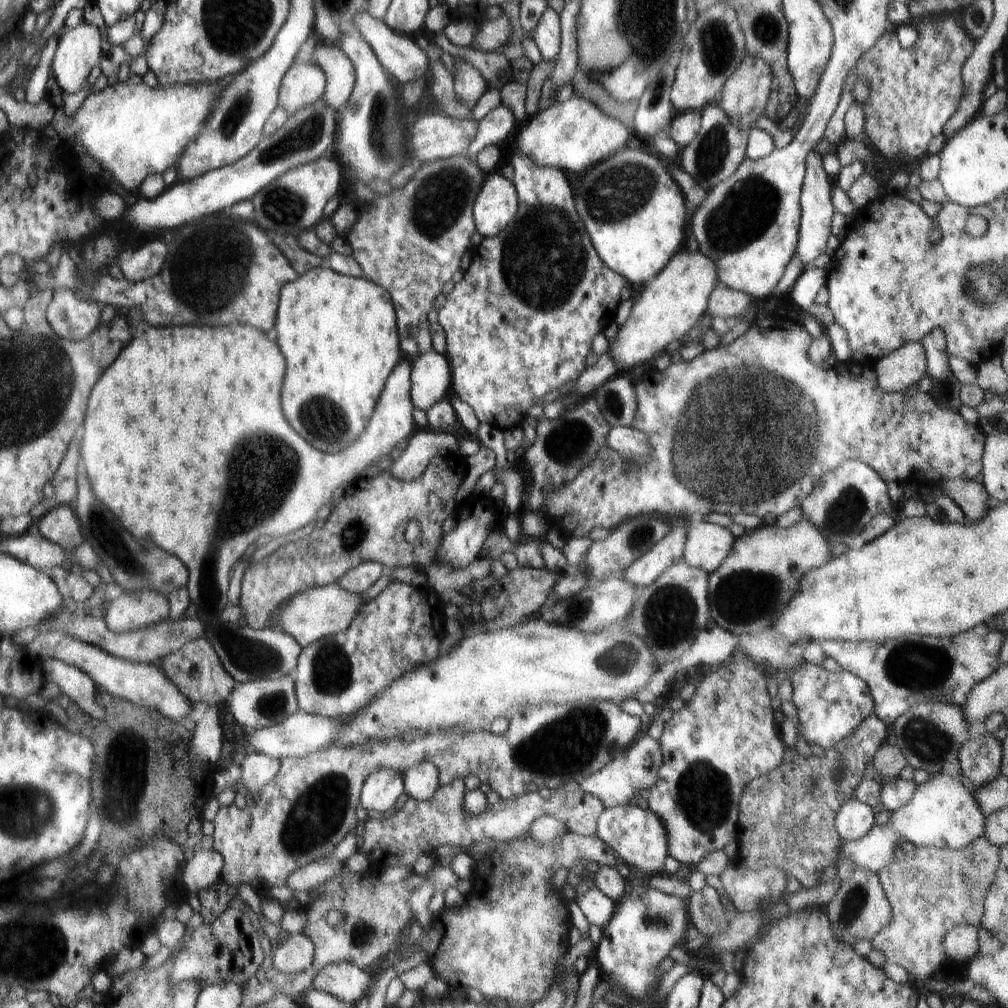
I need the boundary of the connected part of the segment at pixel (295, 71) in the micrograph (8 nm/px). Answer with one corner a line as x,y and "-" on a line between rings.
292,63
282,79
278,106
284,108
290,118
292,114
300,112
310,104
316,104
323,97
325,82
324,72
316,64

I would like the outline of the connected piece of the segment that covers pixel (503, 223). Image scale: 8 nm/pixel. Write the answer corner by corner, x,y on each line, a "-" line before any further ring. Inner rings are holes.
500,170
486,174
473,206
473,220
476,230
486,238
498,236
501,230
511,223
517,210
518,196
513,182
506,179

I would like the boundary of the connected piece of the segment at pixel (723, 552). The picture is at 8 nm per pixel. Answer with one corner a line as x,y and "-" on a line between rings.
701,519
687,524
686,546
682,559
688,566
713,573
732,552
736,537
724,526

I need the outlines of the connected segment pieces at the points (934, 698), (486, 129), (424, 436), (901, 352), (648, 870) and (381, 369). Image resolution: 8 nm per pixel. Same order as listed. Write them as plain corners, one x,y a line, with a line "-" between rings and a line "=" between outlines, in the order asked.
978,626
956,636
908,636
882,644
870,641
816,641
822,646
824,654
838,662
842,670
851,672
867,683
876,716
890,728
908,708
921,702
952,703
964,707
972,688
1001,666
1000,650
1004,639
1000,631
=
498,104
484,118
476,121
476,136
470,143
466,154
470,160
475,160
477,154
486,146
500,145
513,134
516,128
514,114
508,106
=
424,424
418,427
407,441
408,446
393,460
390,470
390,474
401,481
412,482
420,478
432,458
459,452
457,436
447,432
432,432
432,429
=
908,342
872,364
878,384
886,392
905,392
927,376
926,354
921,343
=
631,803
616,808
605,808
597,818
596,835
632,868
638,868
648,878
663,872
664,860
668,854
668,837
662,820
638,805
=
325,265
311,268
296,280
284,284
279,300
276,342
286,360
282,412
288,424
304,440
324,454
338,454
363,434
386,379
399,363
400,339
392,298
384,288
363,276
354,278
338,274

